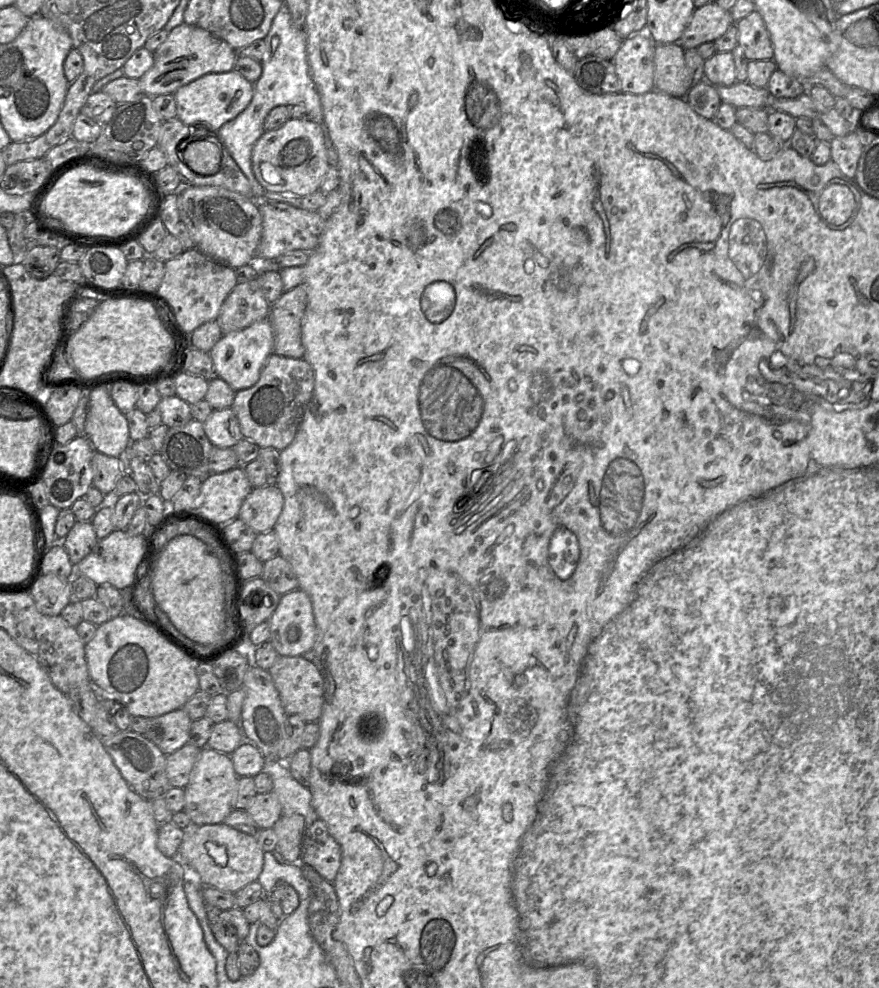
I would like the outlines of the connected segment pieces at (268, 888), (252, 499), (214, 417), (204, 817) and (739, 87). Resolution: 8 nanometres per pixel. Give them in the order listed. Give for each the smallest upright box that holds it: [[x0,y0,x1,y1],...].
[[257,852,311,900],[238,485,284,533],[203,408,243,447],[184,746,238,826],[716,81,771,111]]

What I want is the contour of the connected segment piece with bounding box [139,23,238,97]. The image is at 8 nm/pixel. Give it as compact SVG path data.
M181 23L168 33L166 40L153 52L154 63L139 78L139 84L143 94L150 97L174 94L178 88L203 75L233 70L237 57L238 52L224 40L202 28Z

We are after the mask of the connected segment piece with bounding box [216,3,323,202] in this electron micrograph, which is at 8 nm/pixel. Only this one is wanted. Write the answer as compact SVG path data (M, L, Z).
M285 3L274 17L264 43L266 48L261 60L262 73L254 84L254 93L249 105L216 132L216 136L249 181L256 202L263 200L265 189L257 181L252 169L252 149L265 131L263 124L269 112L277 106L303 106L311 113L313 121L323 123L320 96L311 78L307 61L306 33L304 29L293 26Z

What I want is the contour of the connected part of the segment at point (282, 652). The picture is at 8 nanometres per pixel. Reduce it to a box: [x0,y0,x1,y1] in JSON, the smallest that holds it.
[268,588,318,656]

